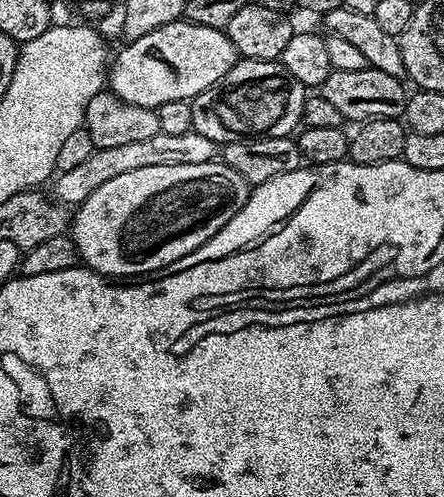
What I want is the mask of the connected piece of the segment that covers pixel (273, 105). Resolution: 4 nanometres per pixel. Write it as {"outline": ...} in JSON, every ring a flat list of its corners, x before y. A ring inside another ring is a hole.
{"outline":[[242,58,220,82,208,86,208,90,190,101,194,131,212,138,219,146,230,144,235,138,290,136,302,124,307,95,304,85,296,82,278,60]]}

